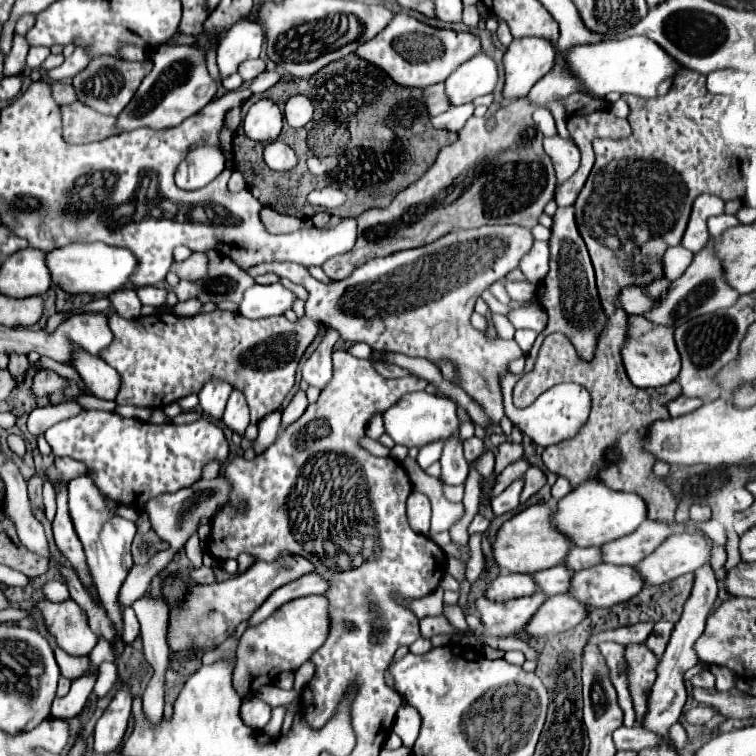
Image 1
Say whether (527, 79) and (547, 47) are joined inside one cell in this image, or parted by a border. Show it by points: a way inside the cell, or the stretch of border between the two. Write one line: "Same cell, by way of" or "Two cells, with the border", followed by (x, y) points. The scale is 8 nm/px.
Same cell, by way of (536, 63)

